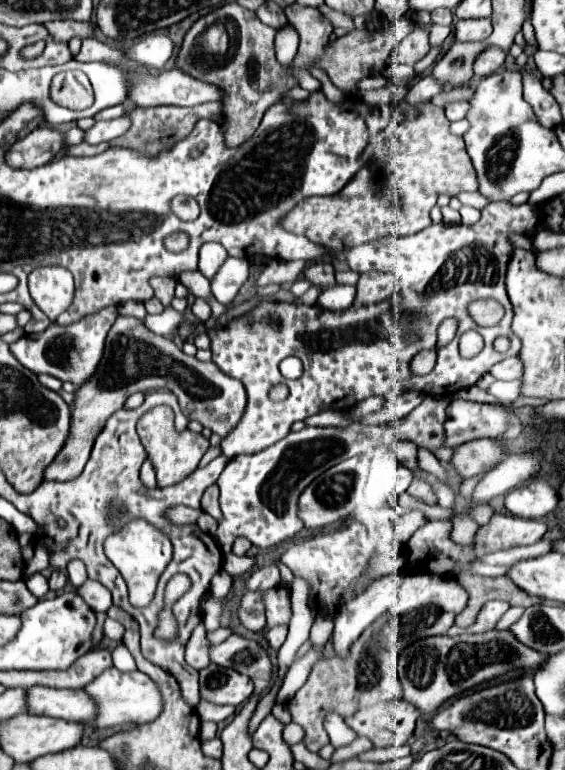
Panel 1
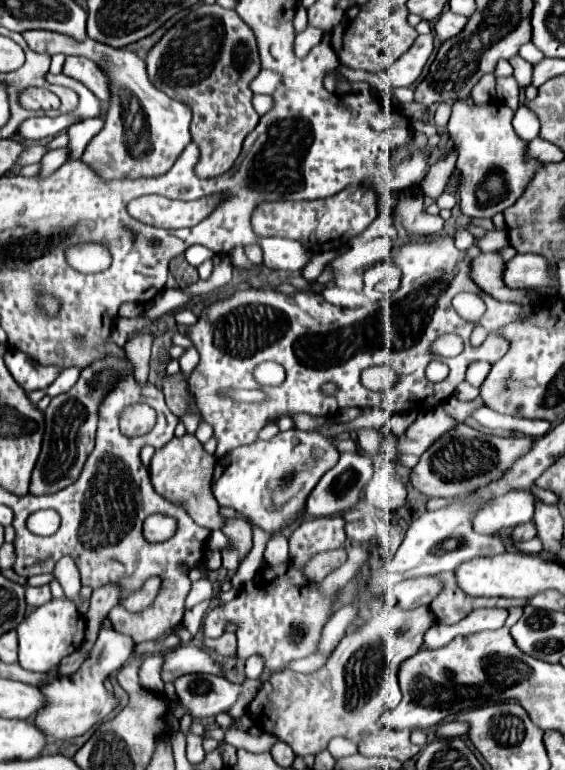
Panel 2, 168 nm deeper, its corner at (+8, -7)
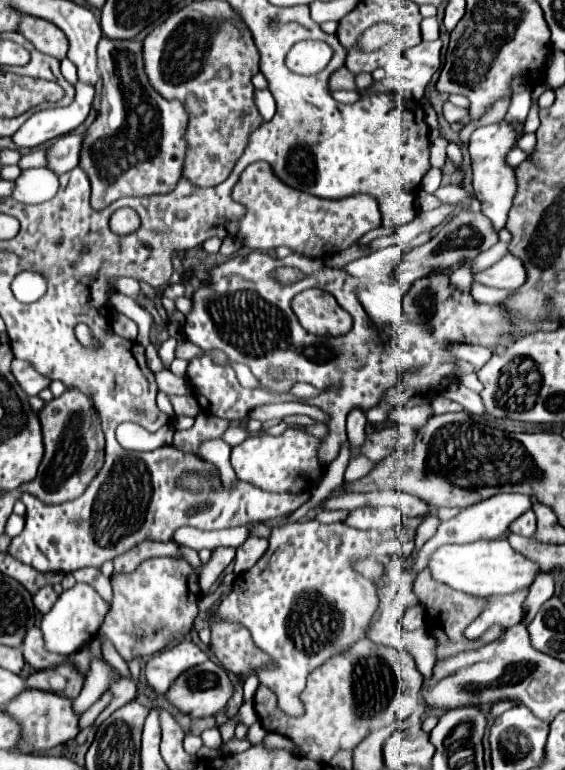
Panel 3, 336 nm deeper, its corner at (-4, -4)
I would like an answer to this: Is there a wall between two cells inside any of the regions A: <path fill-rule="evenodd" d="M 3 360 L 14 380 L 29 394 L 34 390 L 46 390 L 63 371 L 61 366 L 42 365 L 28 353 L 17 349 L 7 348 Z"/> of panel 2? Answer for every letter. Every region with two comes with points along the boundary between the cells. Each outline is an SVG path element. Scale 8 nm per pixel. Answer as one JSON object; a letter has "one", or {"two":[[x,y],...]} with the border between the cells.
{"A":"one"}

